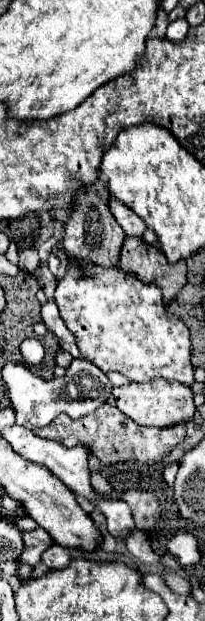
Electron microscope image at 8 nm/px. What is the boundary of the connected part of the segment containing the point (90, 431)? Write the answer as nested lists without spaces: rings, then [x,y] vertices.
[[[105,402],[101,408],[85,416],[83,420],[71,420],[67,414],[59,414],[49,426],[41,426],[33,430],[41,438],[49,438],[61,442],[65,446],[89,446],[89,452],[99,458],[103,466],[117,464],[117,462],[141,462],[141,464],[159,464],[163,458],[177,448],[185,440],[185,426],[171,426],[171,428],[145,428],[135,426],[131,418],[127,418],[121,410],[113,404]]]

